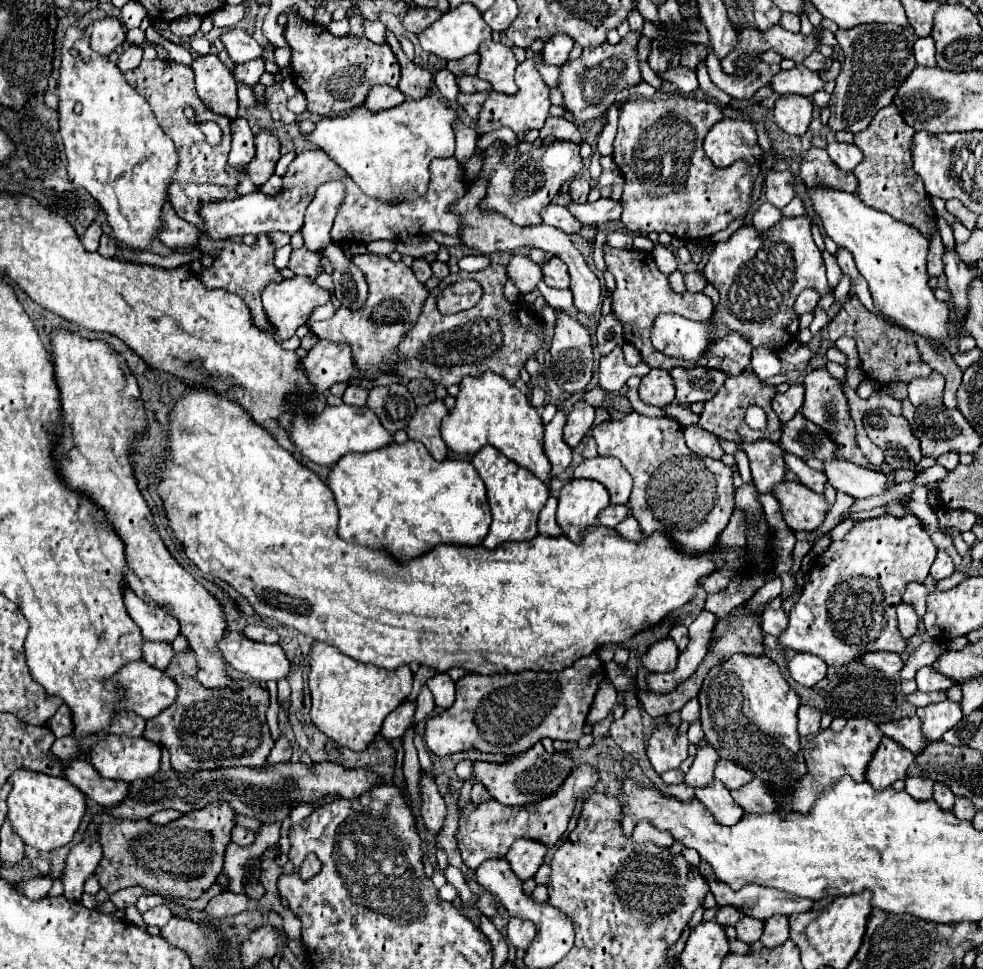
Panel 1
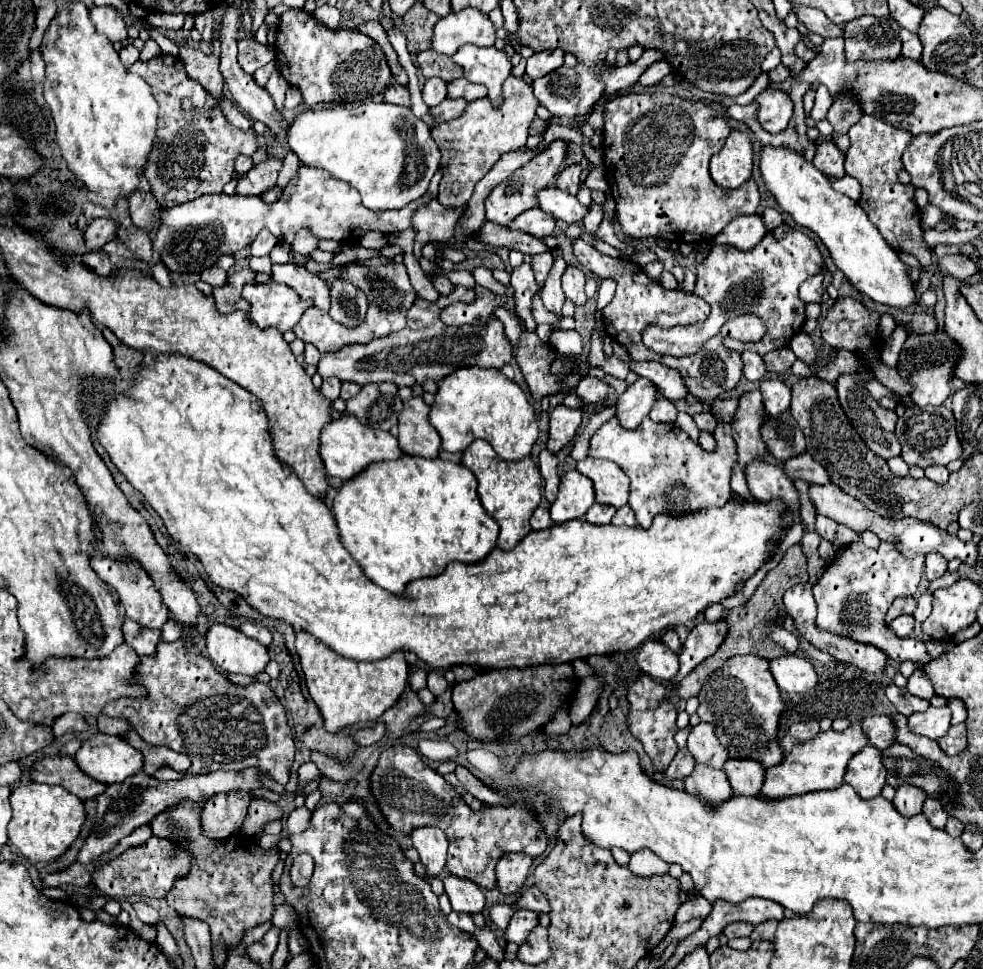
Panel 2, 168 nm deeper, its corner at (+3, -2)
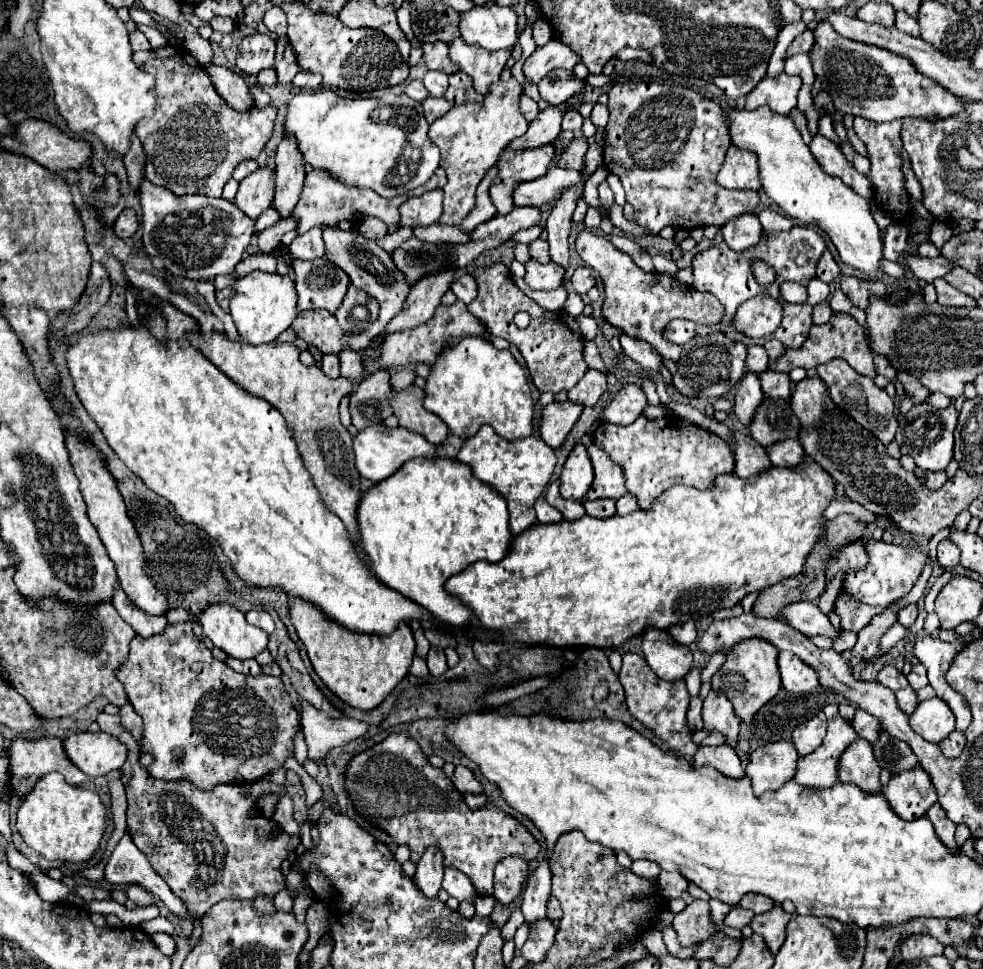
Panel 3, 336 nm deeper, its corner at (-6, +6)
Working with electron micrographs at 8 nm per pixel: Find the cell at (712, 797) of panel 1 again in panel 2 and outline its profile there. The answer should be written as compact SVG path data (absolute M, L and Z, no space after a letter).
M695 764L695 770L685 778L685 790L707 798L707 802L725 802L733 794L725 772L707 764Z

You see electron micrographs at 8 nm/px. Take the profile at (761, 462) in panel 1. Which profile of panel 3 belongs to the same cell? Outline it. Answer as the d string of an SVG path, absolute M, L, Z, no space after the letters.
M748 372L736 388L736 404L734 404L734 414L746 428L748 422L752 422L752 414L756 414L762 400L764 400L764 392L760 388L760 380L756 374Z

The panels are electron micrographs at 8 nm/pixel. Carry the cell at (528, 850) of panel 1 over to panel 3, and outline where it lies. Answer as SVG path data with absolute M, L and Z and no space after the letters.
M508 856L498 862L494 872L494 898L502 904L510 904L522 894L522 886L528 878L528 862L524 858Z

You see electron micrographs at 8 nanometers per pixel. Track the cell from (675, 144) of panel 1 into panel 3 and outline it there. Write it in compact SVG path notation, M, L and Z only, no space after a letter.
M616 82L612 86L612 90L608 92L608 110L610 110L610 122L606 126L606 138L604 138L604 166L616 174L622 180L622 186L626 190L626 202L630 202L634 206L634 216L636 222L646 228L648 232L652 232L654 236L666 228L672 226L674 230L696 230L696 228L706 228L706 226L722 226L728 220L744 214L744 212L754 212L760 204L760 196L754 190L726 190L722 186L718 186L716 182L716 174L724 162L724 154L726 148L730 146L730 138L728 138L728 116L724 114L722 106L716 104L714 100L708 100L704 96L700 96L698 92L684 88L684 86L666 86L666 84L656 84L656 82Z

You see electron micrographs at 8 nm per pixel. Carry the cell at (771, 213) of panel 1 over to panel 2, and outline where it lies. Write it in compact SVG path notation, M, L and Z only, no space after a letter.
M753 214L753 216L739 216L735 218L733 222L729 222L721 234L717 234L711 244L713 246L733 246L741 252L747 252L751 250L753 246L759 244L759 240L765 236L767 228L763 226L763 218L759 214Z

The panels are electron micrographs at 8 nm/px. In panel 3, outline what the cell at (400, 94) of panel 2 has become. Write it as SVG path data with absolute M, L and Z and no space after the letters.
M410 80L404 88L404 94L410 96L412 100L416 100L416 102L422 102L424 98L428 98L428 90L424 88L422 80Z

